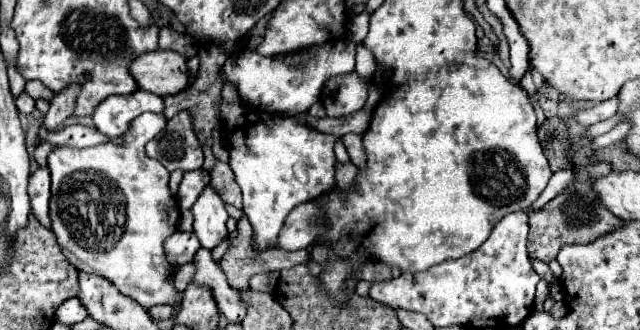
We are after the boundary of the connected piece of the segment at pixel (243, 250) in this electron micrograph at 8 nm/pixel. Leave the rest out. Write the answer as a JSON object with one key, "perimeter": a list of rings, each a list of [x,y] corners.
{"perimeter":[[[245,216],[239,218],[237,224],[237,238],[231,240],[229,250],[225,252],[221,260],[221,270],[227,276],[227,282],[237,290],[249,290],[249,278],[261,272],[273,272],[273,270],[285,270],[293,268],[297,264],[303,264],[309,260],[309,250],[283,250],[274,248],[257,253],[251,246],[251,224]]]}

